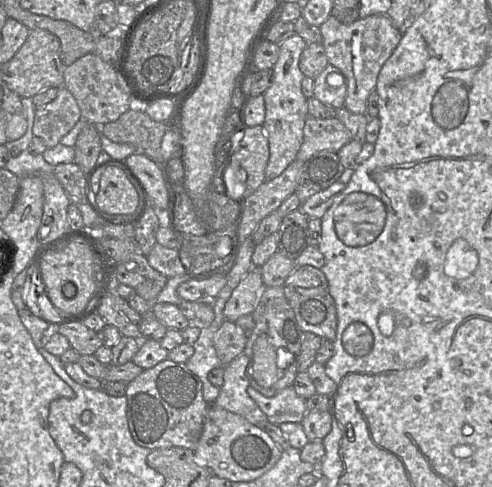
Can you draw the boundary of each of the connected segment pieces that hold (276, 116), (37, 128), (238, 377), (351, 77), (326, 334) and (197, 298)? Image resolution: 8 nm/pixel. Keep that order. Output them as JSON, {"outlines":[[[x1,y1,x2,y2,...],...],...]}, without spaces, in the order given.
{"outlines":[[[297,34,282,42,279,47,278,60,272,68,270,87,263,94,265,100,265,130,269,145,269,160,265,170,265,181,279,176,294,160,303,141,303,128,309,117,307,98,301,90,305,77,299,68,299,58,306,48,306,42]],[[61,86,53,101,36,109,33,135,41,138,47,148,54,147,80,119,81,112,75,98,64,86]],[[244,352,224,367,224,382,214,405,235,413,263,429,269,422,256,402,248,395,249,357]],[[387,14,359,18,350,25,344,25,330,15,319,29,328,64,338,68,346,79,344,107,352,113,365,115,368,96,375,91,379,72,398,46,402,34,393,26]],[[310,265,297,266,287,277,283,288,303,332,311,332,333,342,337,331,337,310,335,301,329,292,327,278,322,270]],[[201,274,181,283,177,293,185,301,210,303,213,307,215,298,226,282,226,274]]]}

